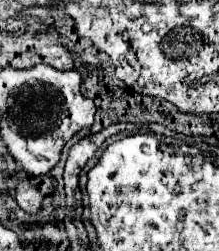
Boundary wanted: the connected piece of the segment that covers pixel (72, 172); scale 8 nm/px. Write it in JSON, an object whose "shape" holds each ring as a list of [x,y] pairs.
{"shape":[[[102,135],[96,139],[92,137],[84,137],[82,141],[78,141],[72,149],[70,149],[70,155],[68,155],[68,161],[66,161],[66,169],[64,169],[64,183],[66,183],[66,193],[68,195],[74,195],[74,197],[80,197],[80,189],[78,189],[78,177],[82,173],[82,167],[90,161],[90,157],[94,157],[94,153],[98,151],[98,145],[100,145],[100,139]]]}

